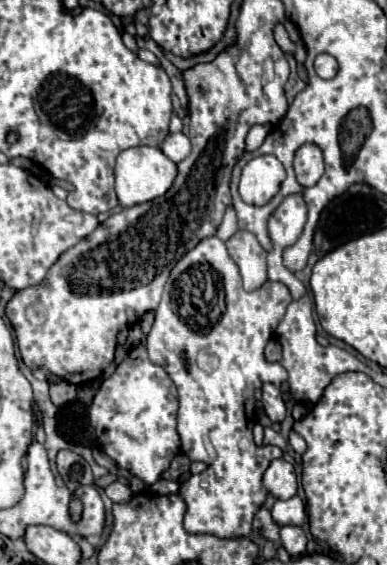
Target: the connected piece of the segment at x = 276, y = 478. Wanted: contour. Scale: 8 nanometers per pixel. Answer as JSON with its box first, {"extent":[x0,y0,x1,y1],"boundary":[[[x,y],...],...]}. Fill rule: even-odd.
{"extent":[264,459,298,499],"boundary":[[[274,459],[274,463],[270,463],[270,467],[264,473],[264,487],[276,499],[294,497],[298,491],[298,479],[296,479],[294,467],[284,459]]]}

